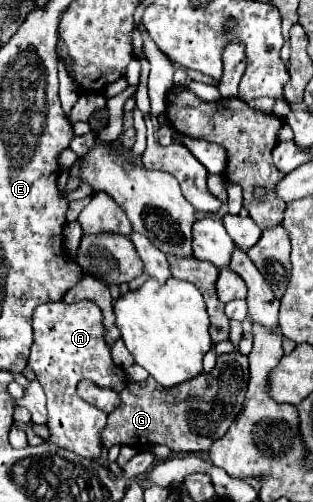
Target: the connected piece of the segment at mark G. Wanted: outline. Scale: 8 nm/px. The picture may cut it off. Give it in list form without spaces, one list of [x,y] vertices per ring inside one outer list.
[[[235,352],[219,356],[211,374],[199,374],[173,390],[161,392],[157,382],[149,376],[143,384],[135,384],[139,390],[131,390],[127,386],[119,392],[121,404],[109,414],[107,426],[101,430],[101,444],[105,448],[111,448],[113,444],[129,444],[135,448],[167,444],[177,454],[209,450],[209,446],[229,430],[231,422],[239,414],[247,390],[247,380],[247,356]]]

